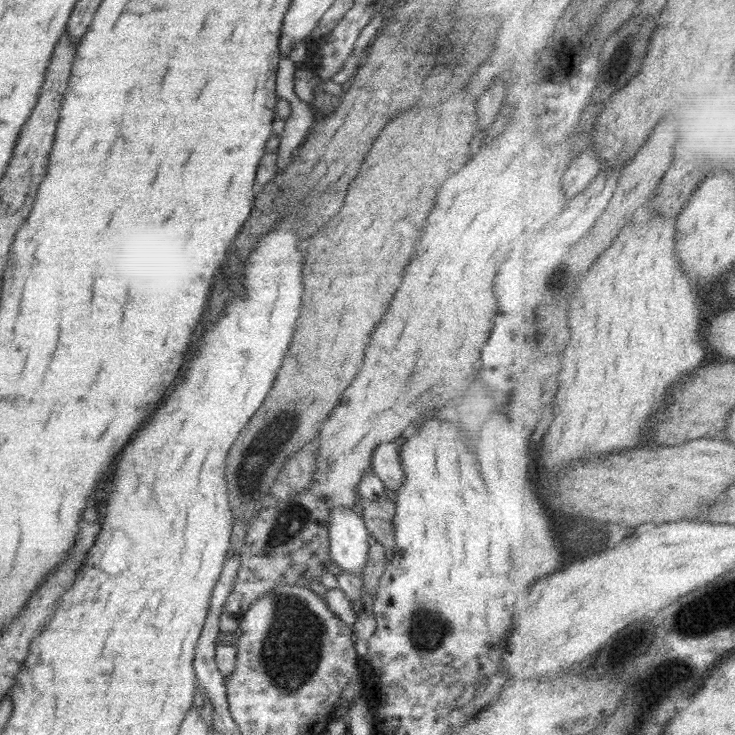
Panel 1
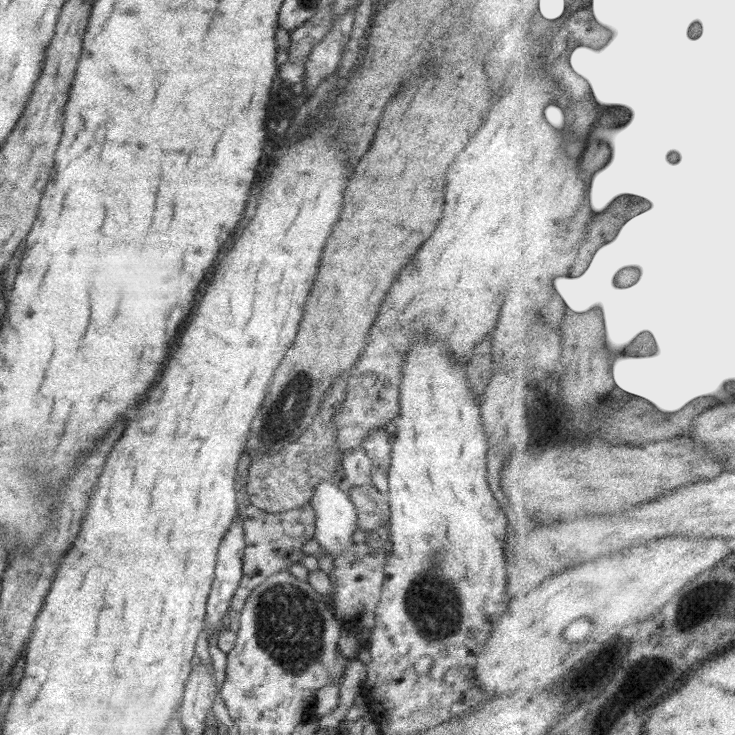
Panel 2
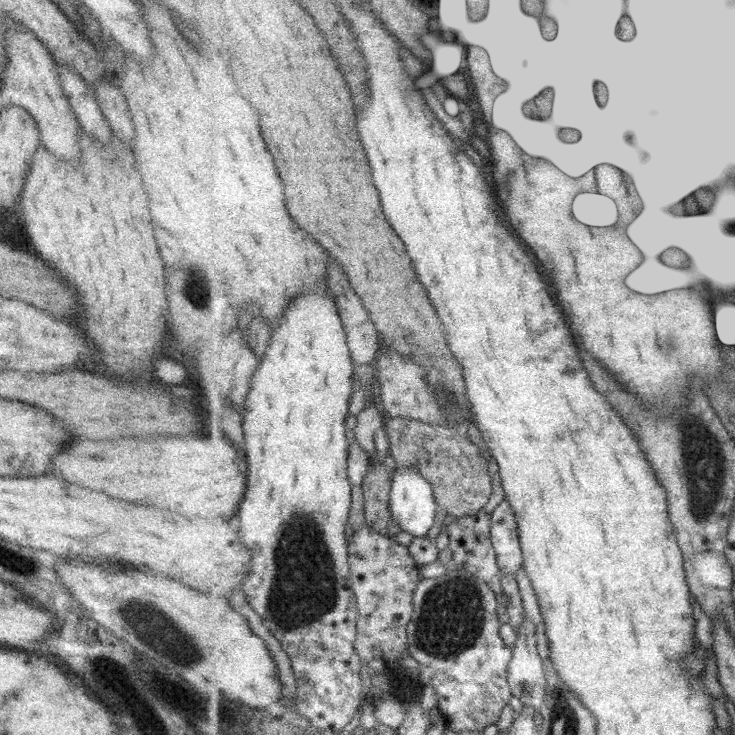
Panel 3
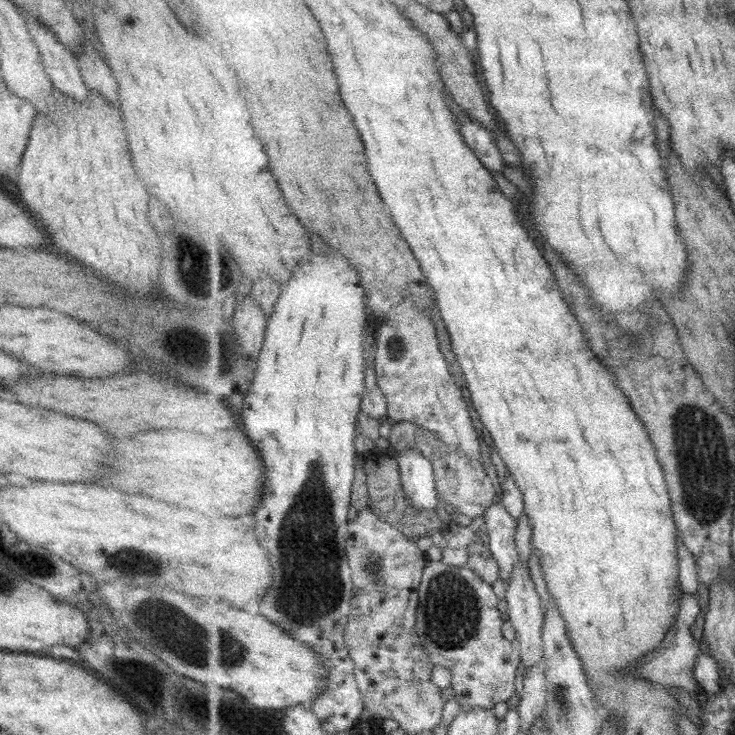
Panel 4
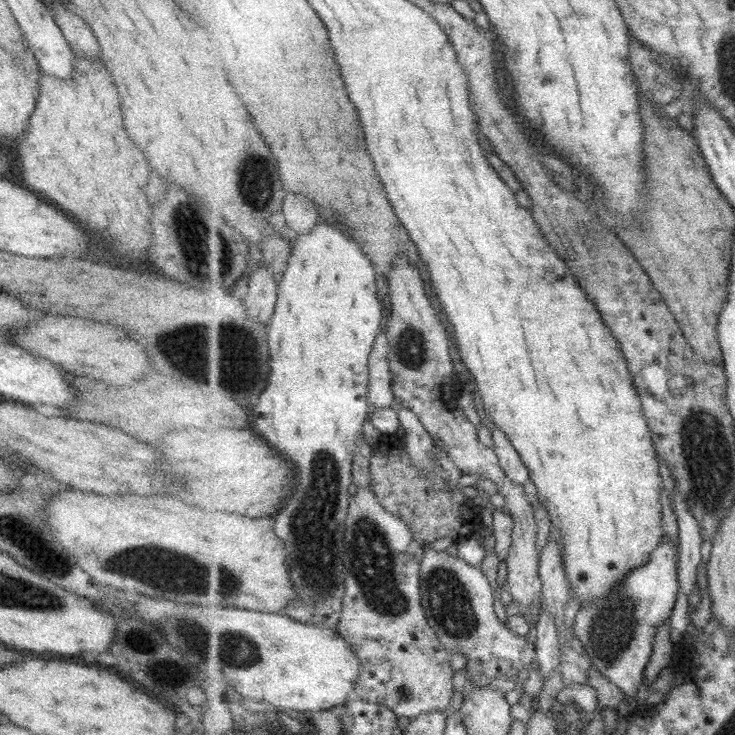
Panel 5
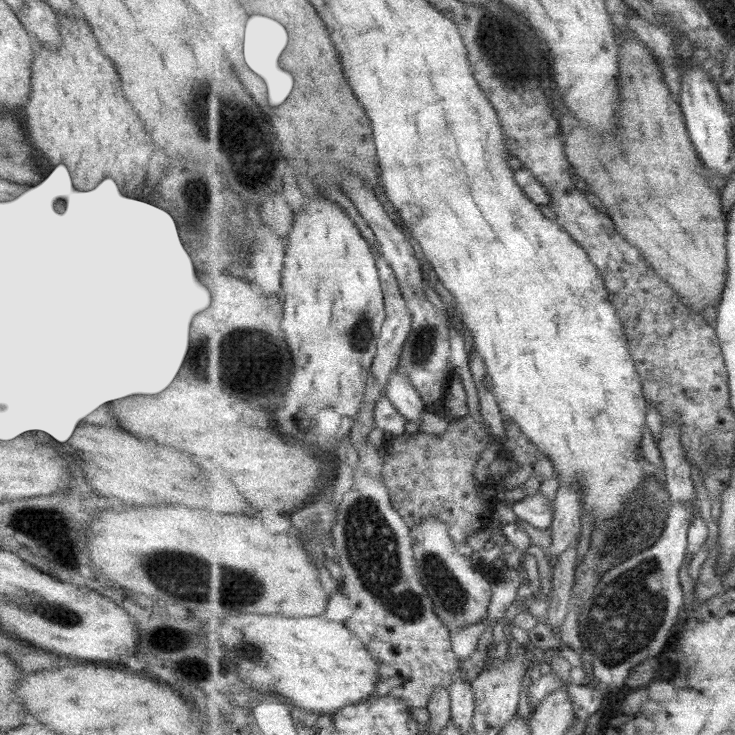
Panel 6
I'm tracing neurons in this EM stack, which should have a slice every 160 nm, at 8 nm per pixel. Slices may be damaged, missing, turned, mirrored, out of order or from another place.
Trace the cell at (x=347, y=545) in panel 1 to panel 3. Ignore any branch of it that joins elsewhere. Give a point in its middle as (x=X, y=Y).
(x=413, y=500)

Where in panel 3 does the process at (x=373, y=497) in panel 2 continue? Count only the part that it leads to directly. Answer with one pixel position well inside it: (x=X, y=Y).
(x=377, y=485)

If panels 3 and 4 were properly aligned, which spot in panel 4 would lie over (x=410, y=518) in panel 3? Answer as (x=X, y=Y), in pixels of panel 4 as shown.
(x=410, y=518)

